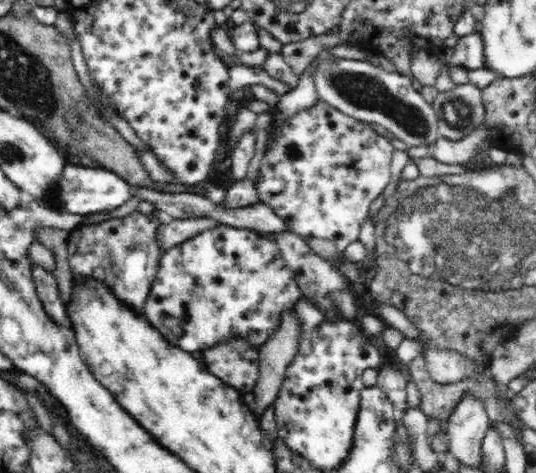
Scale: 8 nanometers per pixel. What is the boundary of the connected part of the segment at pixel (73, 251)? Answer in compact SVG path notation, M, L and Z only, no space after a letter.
M133 211L121 218L73 228L68 236L69 265L72 280L84 282L86 277L102 282L115 296L137 314L143 314L144 304L158 272L162 247L152 242L163 222L152 214Z

